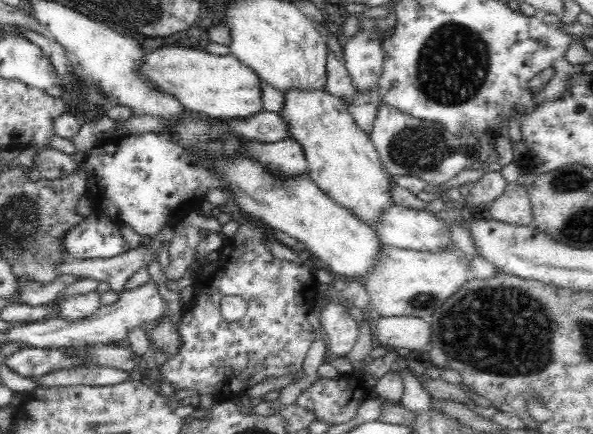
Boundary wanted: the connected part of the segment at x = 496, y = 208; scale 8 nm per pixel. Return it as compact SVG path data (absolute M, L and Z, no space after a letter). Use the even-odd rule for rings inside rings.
M517 182L507 183L503 194L486 207L491 218L514 225L529 225L532 222L530 198L526 187Z

